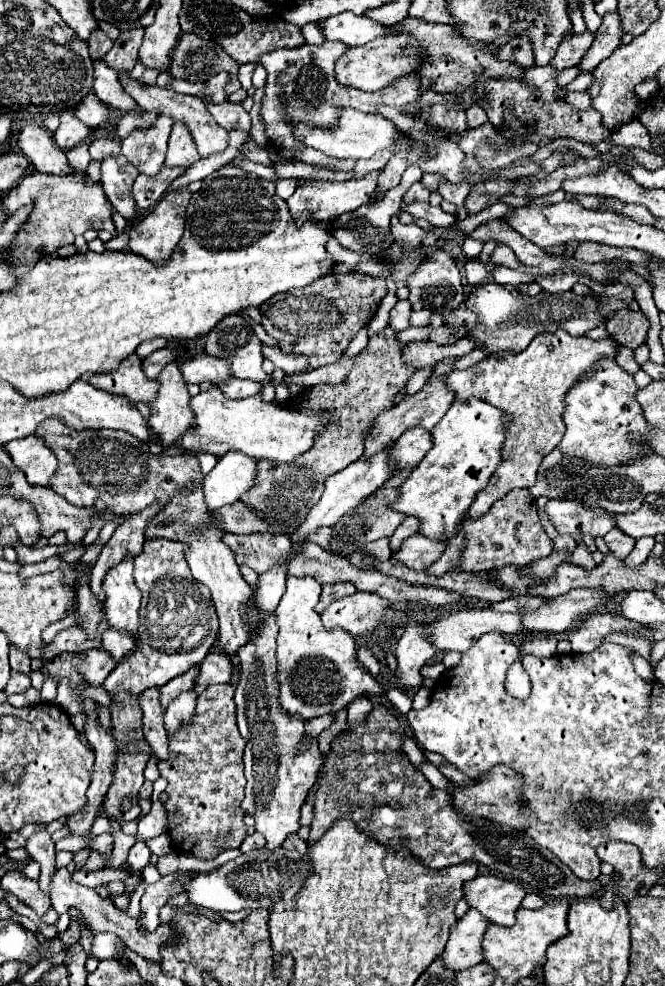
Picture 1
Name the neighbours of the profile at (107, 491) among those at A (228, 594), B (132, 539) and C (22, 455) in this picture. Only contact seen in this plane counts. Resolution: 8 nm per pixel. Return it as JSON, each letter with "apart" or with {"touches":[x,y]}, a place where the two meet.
{"A":{"touches":[181,490]},"B":{"touches":[145,507]},"C":{"touches":[53,453]}}

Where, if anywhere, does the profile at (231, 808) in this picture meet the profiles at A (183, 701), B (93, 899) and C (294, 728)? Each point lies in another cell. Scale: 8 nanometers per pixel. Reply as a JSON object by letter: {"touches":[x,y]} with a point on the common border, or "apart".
{"A":{"touches":[189,720]},"B":"apart","C":{"touches":[243,749]}}

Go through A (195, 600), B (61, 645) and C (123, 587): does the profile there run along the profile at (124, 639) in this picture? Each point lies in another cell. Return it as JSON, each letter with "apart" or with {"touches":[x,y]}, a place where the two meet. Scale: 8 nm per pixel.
{"A":{"touches":[130,651]},"B":{"touches":[101,635]},"C":{"touches":[123,630]}}

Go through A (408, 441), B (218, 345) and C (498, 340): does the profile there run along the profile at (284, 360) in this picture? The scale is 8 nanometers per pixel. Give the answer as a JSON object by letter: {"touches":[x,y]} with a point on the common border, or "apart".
{"A":"apart","B":{"touches":[262,351]},"C":"apart"}

